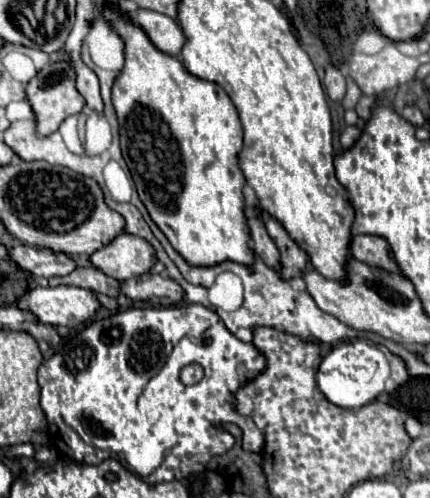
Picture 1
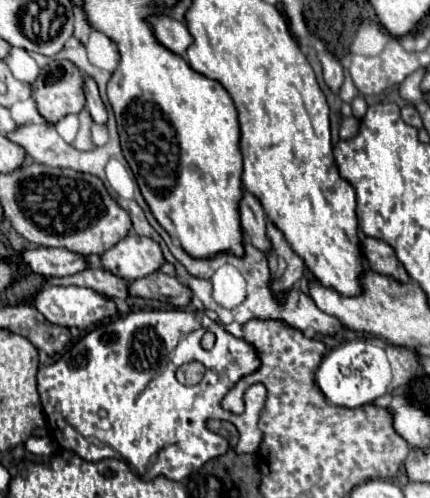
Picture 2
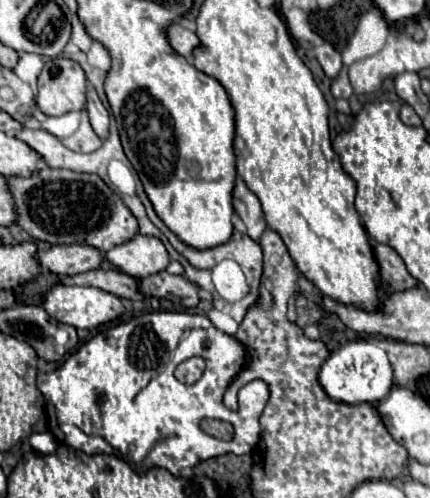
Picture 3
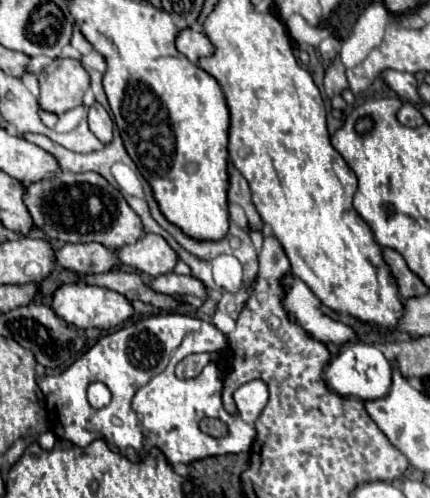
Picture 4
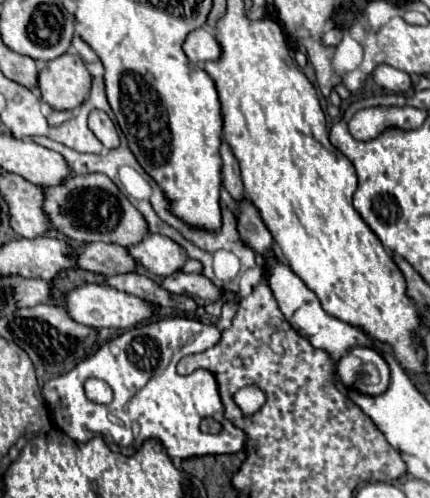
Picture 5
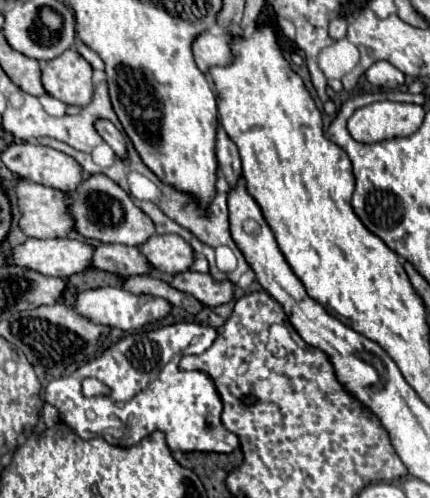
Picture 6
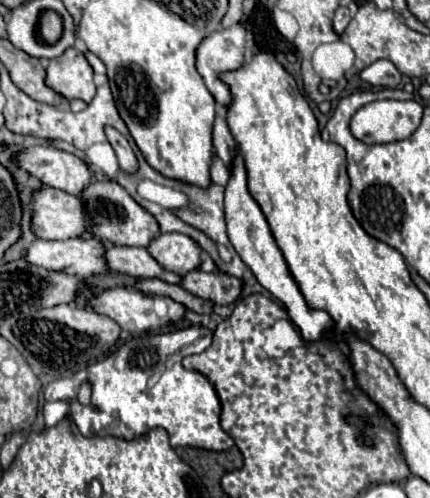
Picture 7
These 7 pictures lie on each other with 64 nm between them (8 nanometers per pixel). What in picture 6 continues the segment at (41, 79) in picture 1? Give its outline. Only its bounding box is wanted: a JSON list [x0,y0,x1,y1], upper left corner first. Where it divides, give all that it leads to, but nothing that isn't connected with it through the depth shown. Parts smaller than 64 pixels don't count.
[42,48,94,106]

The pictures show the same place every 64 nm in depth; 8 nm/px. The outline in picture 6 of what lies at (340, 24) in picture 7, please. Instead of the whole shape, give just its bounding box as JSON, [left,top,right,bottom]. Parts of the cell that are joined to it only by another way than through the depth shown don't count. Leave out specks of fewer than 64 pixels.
[330,18,348,38]

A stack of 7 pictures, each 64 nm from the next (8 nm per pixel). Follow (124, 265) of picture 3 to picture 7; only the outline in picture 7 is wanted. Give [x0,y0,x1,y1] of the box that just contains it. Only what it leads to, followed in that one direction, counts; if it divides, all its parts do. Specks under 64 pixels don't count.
[148,232,202,276]

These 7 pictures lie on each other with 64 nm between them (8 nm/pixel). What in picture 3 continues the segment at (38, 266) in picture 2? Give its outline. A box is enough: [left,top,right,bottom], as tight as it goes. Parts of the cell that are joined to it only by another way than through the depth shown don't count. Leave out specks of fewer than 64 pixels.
[38,244,102,276]

